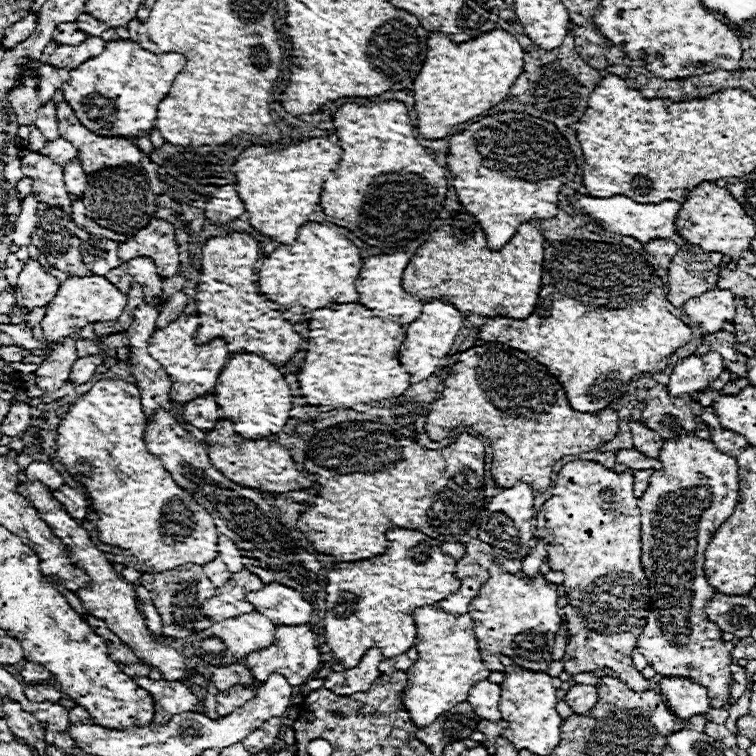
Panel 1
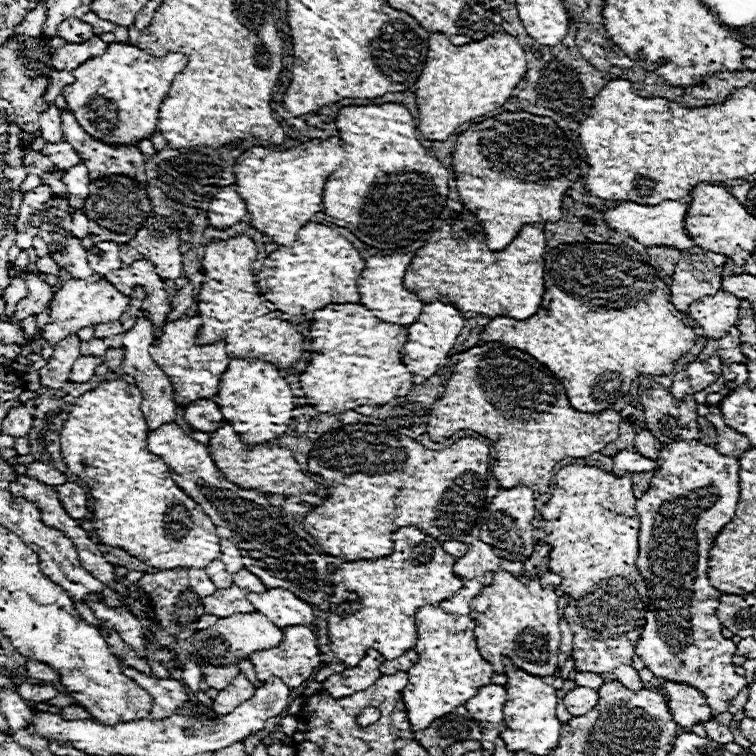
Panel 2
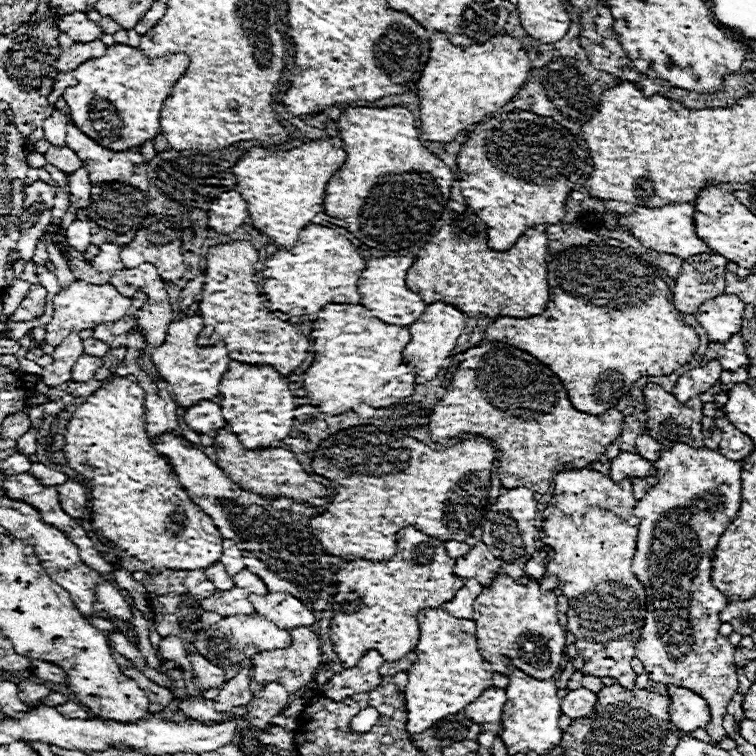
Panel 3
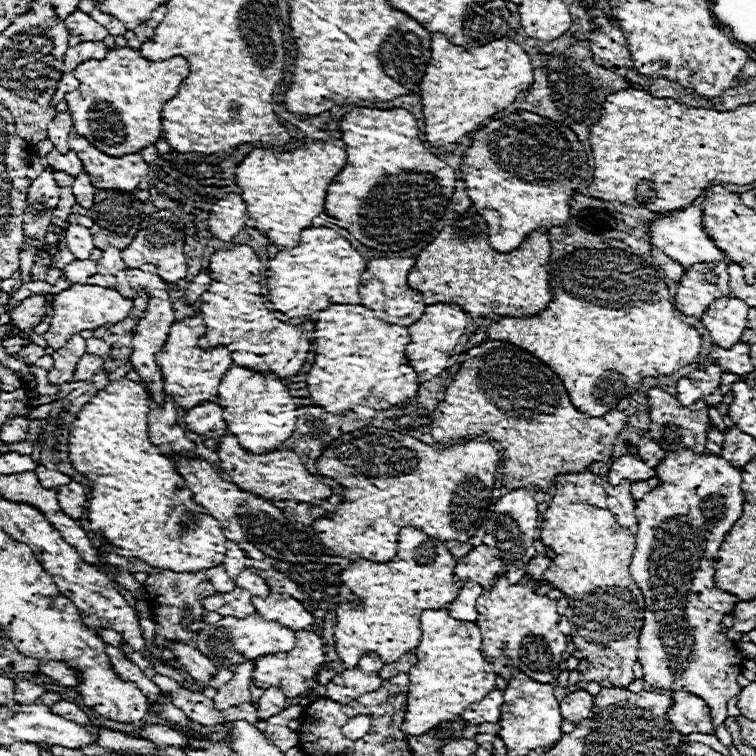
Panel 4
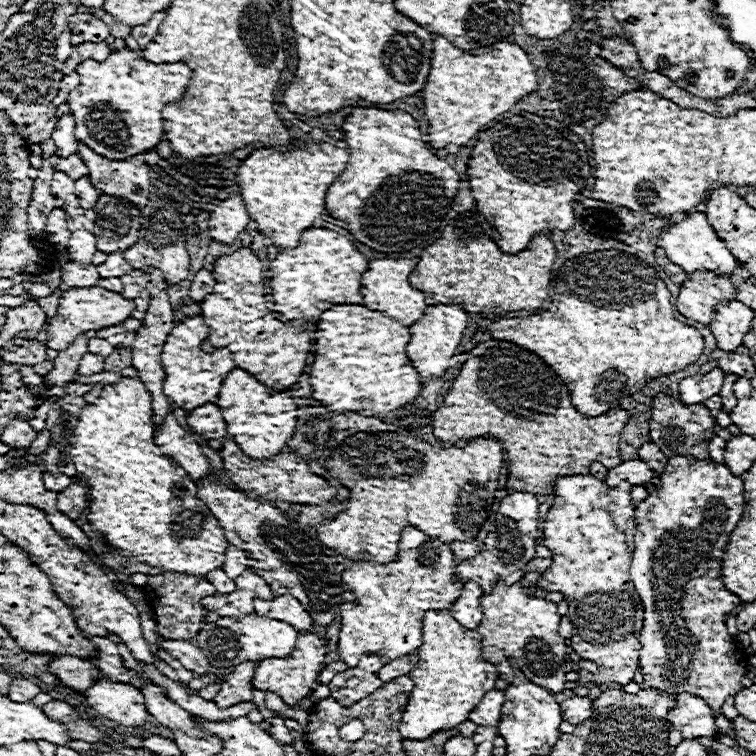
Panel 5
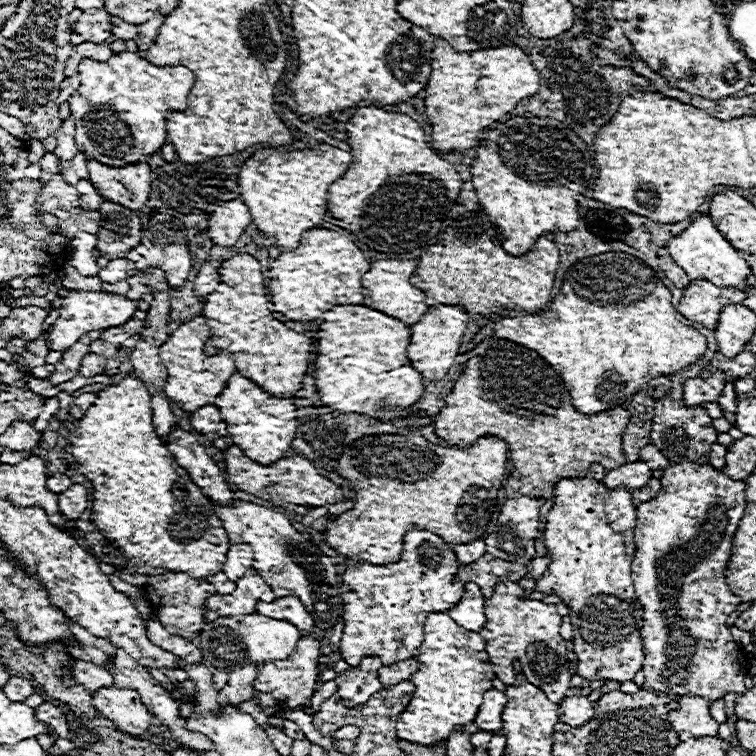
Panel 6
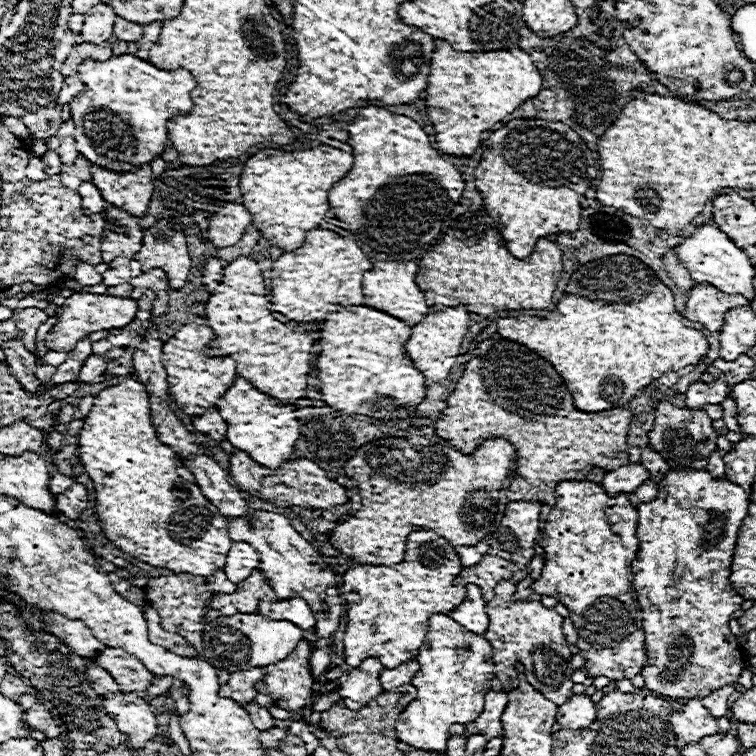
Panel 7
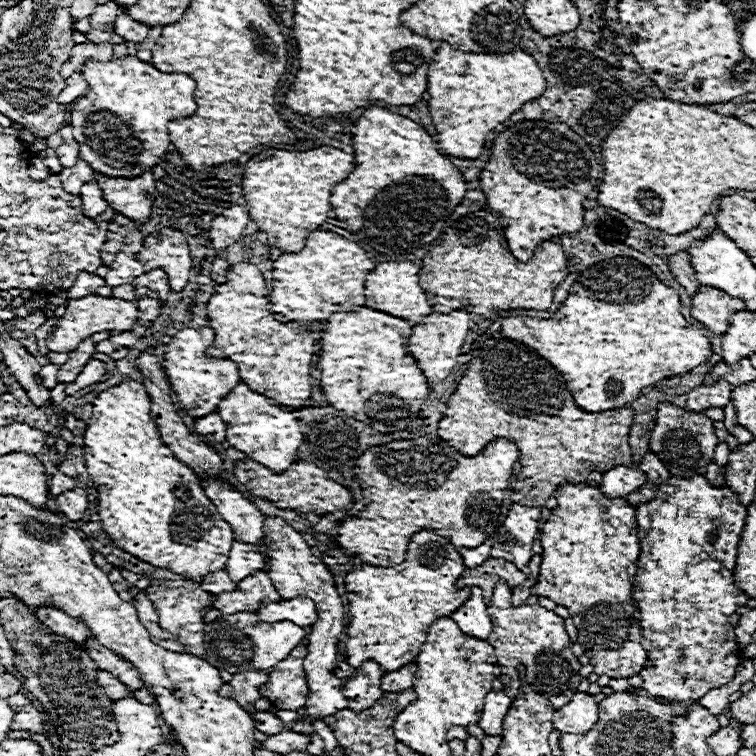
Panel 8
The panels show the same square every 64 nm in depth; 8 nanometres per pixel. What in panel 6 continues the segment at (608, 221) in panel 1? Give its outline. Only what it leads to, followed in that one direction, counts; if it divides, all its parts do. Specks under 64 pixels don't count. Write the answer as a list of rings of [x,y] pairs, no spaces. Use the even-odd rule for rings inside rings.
[[[698,216],[696,220],[690,222],[690,226],[680,232],[678,236],[670,238],[666,244],[672,260],[684,268],[684,272],[688,272],[688,276],[694,278],[708,278],[712,280],[716,286],[734,286],[738,290],[746,288],[746,276],[750,274],[748,264],[744,262],[744,258],[728,244],[728,240],[716,230],[716,226],[712,224],[712,220],[708,216]]]

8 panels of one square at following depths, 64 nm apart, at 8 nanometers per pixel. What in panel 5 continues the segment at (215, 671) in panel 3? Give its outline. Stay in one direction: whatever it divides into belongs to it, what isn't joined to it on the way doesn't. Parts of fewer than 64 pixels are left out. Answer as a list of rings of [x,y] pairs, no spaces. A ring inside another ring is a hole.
[[[158,640],[158,644],[176,660],[180,660],[182,666],[194,676],[204,676],[210,672],[210,660],[194,644],[184,640]]]

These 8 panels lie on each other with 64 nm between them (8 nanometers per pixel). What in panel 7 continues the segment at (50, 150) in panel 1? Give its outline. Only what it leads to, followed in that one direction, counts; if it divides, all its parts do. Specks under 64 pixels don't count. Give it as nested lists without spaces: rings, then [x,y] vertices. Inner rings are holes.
[[[82,154],[76,158],[76,164],[70,164],[70,166],[68,164],[62,164],[62,172],[60,172],[62,184],[66,188],[76,190],[84,180],[92,180],[88,166],[90,166],[90,162]]]

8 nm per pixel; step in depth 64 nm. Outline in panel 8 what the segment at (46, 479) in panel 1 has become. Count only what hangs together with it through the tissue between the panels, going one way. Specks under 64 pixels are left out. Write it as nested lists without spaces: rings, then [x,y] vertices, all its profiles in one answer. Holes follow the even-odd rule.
[[[56,472],[50,480],[48,480],[48,492],[52,494],[52,496],[58,496],[60,492],[66,492],[68,488],[74,488],[76,484],[74,484],[74,478],[70,478],[70,476],[66,476],[66,474],[62,474],[62,472]]]

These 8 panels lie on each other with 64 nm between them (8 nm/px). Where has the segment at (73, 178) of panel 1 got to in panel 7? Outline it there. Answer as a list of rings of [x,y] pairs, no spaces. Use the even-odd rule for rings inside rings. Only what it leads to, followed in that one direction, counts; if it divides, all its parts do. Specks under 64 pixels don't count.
[[[84,182],[84,184],[80,184],[78,194],[82,196],[82,208],[84,208],[86,214],[102,212],[102,210],[108,206],[108,202],[102,198],[100,190],[98,190],[92,182]]]

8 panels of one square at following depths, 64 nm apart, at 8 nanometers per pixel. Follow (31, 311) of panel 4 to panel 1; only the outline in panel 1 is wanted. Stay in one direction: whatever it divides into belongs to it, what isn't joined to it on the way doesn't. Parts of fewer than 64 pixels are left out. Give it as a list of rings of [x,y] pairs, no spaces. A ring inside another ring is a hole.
[[[26,260],[24,270],[18,276],[18,290],[14,298],[22,312],[30,312],[36,306],[46,306],[58,292],[60,282],[48,274],[38,260]]]

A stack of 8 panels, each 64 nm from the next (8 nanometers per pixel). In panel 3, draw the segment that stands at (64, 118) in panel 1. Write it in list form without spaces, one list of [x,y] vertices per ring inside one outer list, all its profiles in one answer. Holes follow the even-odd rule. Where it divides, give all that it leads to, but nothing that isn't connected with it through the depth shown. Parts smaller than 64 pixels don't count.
[[[68,120],[66,132],[68,132],[66,144],[68,144],[68,148],[72,148],[72,150],[80,156],[82,164],[88,168],[88,174],[90,174],[92,184],[102,184],[102,182],[126,182],[126,184],[130,184],[130,186],[142,190],[144,194],[148,192],[146,158],[144,158],[138,150],[128,150],[128,152],[108,152],[108,148],[100,148],[100,144],[96,144],[92,138],[84,136],[84,132],[80,132],[72,120]]]

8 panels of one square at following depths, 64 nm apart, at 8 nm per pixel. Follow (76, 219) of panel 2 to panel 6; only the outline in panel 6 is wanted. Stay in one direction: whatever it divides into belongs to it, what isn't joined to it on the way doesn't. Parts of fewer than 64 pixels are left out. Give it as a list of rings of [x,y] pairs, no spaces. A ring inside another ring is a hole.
[[[80,232],[68,244],[68,264],[72,264],[82,276],[98,276],[98,266],[94,264],[92,250],[96,248],[96,236]]]

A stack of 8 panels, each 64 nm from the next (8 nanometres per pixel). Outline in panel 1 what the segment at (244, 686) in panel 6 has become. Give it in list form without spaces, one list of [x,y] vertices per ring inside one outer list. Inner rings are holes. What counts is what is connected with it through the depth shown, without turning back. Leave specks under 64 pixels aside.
[[[234,686],[230,690],[224,690],[216,696],[216,712],[220,716],[228,716],[232,714],[236,708],[240,708],[242,704],[246,704],[248,700],[252,700],[256,696],[254,690],[242,688],[242,686]]]

